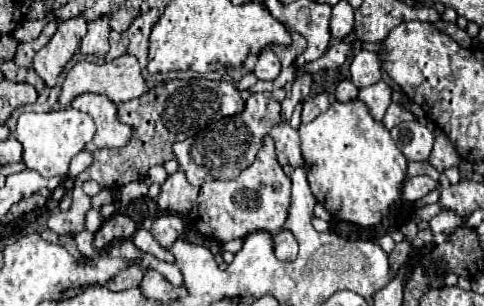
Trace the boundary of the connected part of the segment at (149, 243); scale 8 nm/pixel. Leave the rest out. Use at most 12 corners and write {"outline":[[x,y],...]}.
{"outline":[[138,229],[132,241],[138,249],[174,261],[146,229]]}

